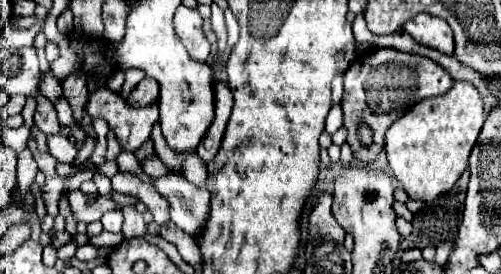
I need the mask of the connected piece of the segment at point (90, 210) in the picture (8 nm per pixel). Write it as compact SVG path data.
M71 191L69 193L69 203L71 203L71 211L73 217L83 223L91 223L91 221L99 221L103 213L111 211L111 209L119 209L119 205L115 205L109 197L103 195L85 195L83 191Z

